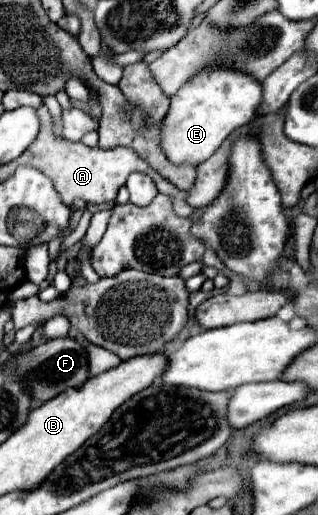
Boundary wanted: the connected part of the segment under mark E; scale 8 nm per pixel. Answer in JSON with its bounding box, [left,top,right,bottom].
[161,68,261,166]

